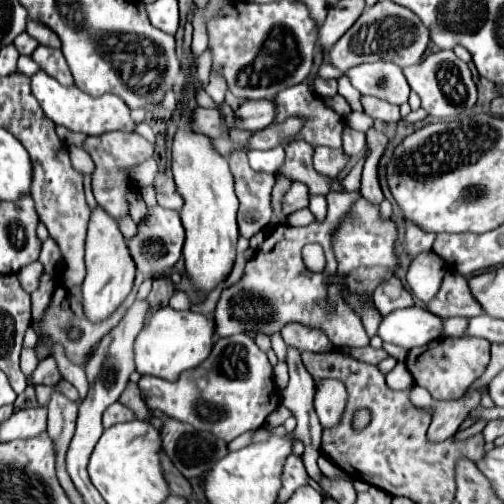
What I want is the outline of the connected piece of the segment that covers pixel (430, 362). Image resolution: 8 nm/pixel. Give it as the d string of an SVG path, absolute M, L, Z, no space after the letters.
M471 335L459 339L441 337L425 347L411 349L407 353L405 365L411 371L415 383L425 387L435 399L459 399L461 395L465 395L471 383L483 375L489 363L489 347L491 343L481 337L471 337Z

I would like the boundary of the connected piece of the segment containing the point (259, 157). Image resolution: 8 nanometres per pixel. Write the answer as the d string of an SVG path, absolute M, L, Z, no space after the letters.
M275 147L269 151L249 151L249 165L255 171L277 173L283 163L285 163L285 149L283 147Z

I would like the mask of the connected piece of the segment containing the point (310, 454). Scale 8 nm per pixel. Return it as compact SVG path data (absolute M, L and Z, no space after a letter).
M287 347L287 365L289 365L289 375L291 375L291 379L289 379L287 389L281 391L281 403L283 403L287 409L291 409L291 411L293 411L293 417L297 419L295 437L305 445L305 453L303 453L305 469L307 469L307 473L309 473L315 481L319 481L321 471L319 471L319 467L317 467L317 459L319 459L319 455L321 455L319 449L321 449L321 431L323 431L323 427L321 427L321 423L319 423L319 419L317 419L317 413L315 413L315 409L313 409L315 383L313 383L313 377L311 377L311 375L307 373L307 369L303 367L303 363L301 363L301 353L299 353L295 347Z

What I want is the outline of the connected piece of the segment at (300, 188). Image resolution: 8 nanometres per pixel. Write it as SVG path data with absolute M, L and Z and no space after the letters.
M293 181L289 195L285 195L285 211L289 211L291 215L307 205L309 205L309 187L301 181Z

